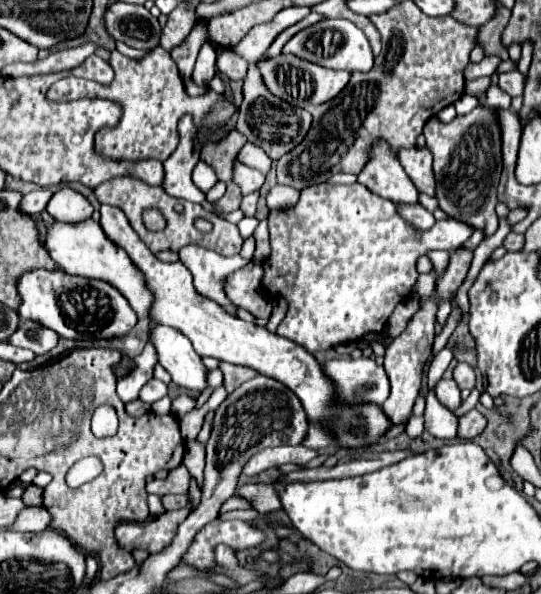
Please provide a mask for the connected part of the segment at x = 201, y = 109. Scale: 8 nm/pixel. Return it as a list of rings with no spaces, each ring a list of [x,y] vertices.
[[[162,47],[154,49],[144,59],[130,59],[120,51],[112,51],[110,65],[116,73],[110,85],[100,85],[94,81],[86,81],[80,77],[66,77],[56,81],[48,89],[50,101],[72,101],[84,97],[98,97],[116,101],[122,107],[122,117],[116,127],[103,128],[95,135],[94,149],[100,155],[108,155],[114,159],[168,159],[178,147],[178,119],[184,113],[192,113],[194,119],[202,119],[210,107],[222,97],[214,91],[208,91],[202,97],[190,97],[184,89],[182,77],[178,73],[176,63],[170,53]]]

